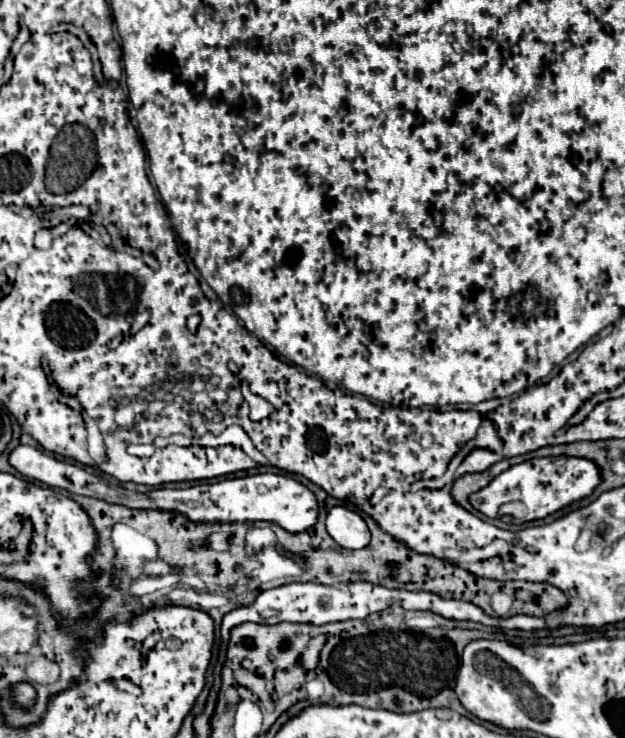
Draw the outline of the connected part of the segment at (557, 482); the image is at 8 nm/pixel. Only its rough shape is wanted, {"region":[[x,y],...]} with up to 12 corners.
{"region":[[534,457],[470,497],[486,517],[522,501],[538,521],[602,481],[590,459]]}

